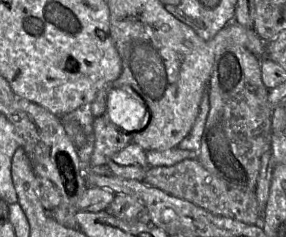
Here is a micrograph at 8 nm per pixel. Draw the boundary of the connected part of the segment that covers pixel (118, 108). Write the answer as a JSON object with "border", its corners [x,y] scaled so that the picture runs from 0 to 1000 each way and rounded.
{"border":[[[399,371],[381,384],[374,481],[395,519],[423,540],[427,519],[465,485],[490,494],[479,523],[493,523],[514,485],[503,439],[490,426],[486,409],[420,371]]]}

